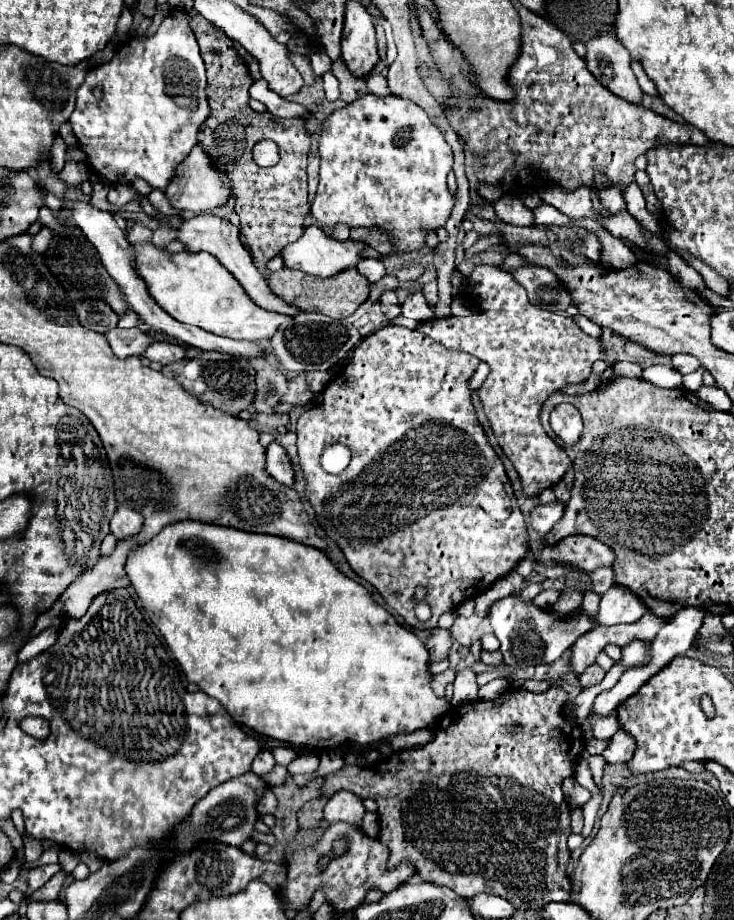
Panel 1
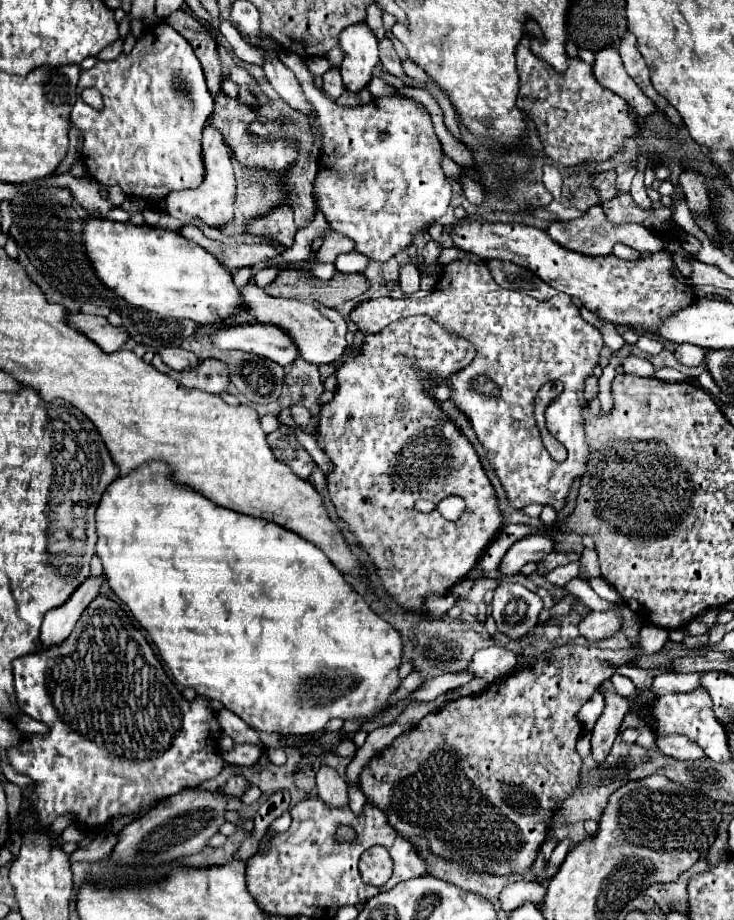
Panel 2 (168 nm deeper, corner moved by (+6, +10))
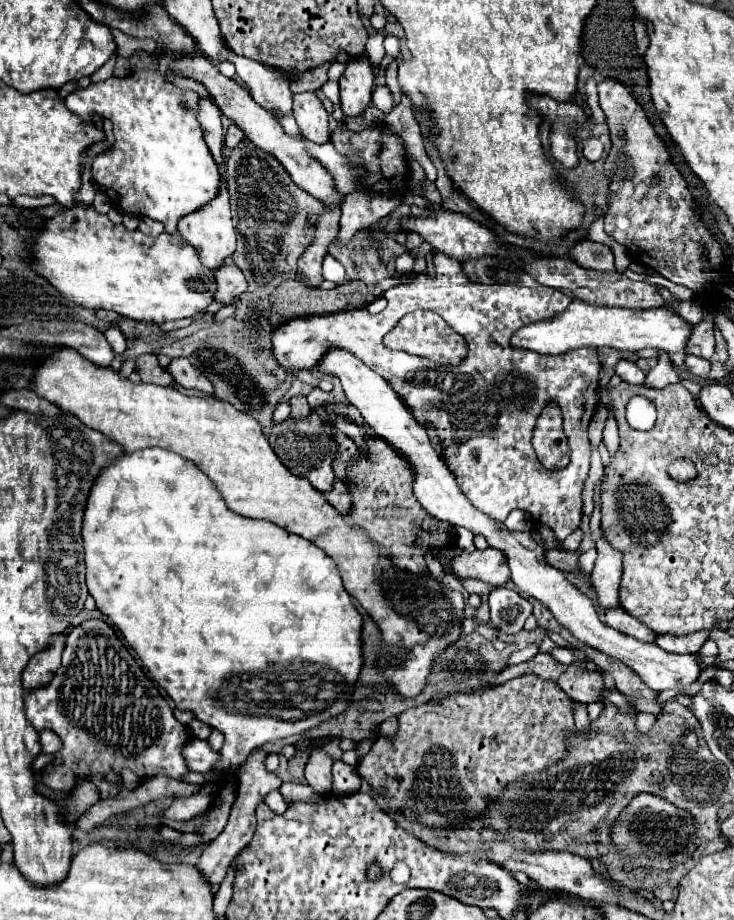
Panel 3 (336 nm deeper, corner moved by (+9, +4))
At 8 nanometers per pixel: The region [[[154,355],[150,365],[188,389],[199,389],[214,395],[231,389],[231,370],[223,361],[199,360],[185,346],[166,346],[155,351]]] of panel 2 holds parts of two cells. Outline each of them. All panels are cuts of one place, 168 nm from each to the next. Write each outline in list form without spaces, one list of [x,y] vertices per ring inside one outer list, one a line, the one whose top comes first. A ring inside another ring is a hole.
[[[166,346],[166,348],[158,349],[157,352],[160,354],[162,362],[176,372],[197,368],[200,365],[199,358],[185,346]]]
[[[157,351],[154,352],[154,355],[150,365],[155,367],[159,373],[169,375],[188,389],[199,389],[199,391],[206,391],[206,393],[214,395],[220,395],[231,389],[229,378],[231,370],[223,361],[200,360],[200,365],[197,368],[176,372],[170,369],[165,362],[162,362]]]

